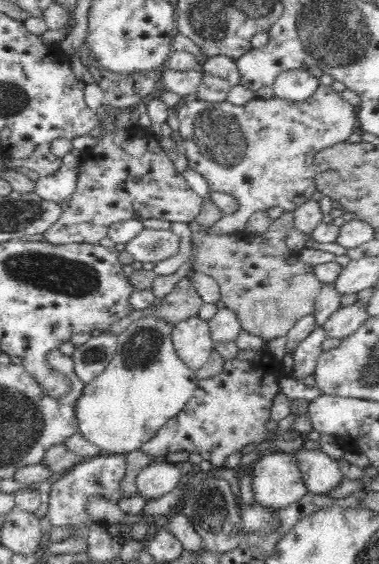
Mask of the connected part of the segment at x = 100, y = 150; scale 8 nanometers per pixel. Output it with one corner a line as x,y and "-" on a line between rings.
114,120
100,122
100,127
105,130
103,138
95,148
83,152
83,166
79,168
79,178
75,193
60,204
63,210
61,217
53,223
49,230
42,235
45,241
54,245
71,243
93,243
97,244
108,233
112,224
125,220
147,220
159,218
169,223
196,221
201,213
205,200
198,196
187,184
182,173
179,173
175,164
167,157
166,152
159,144
159,136
154,131
140,127
139,124
131,127
119,127
113,125

